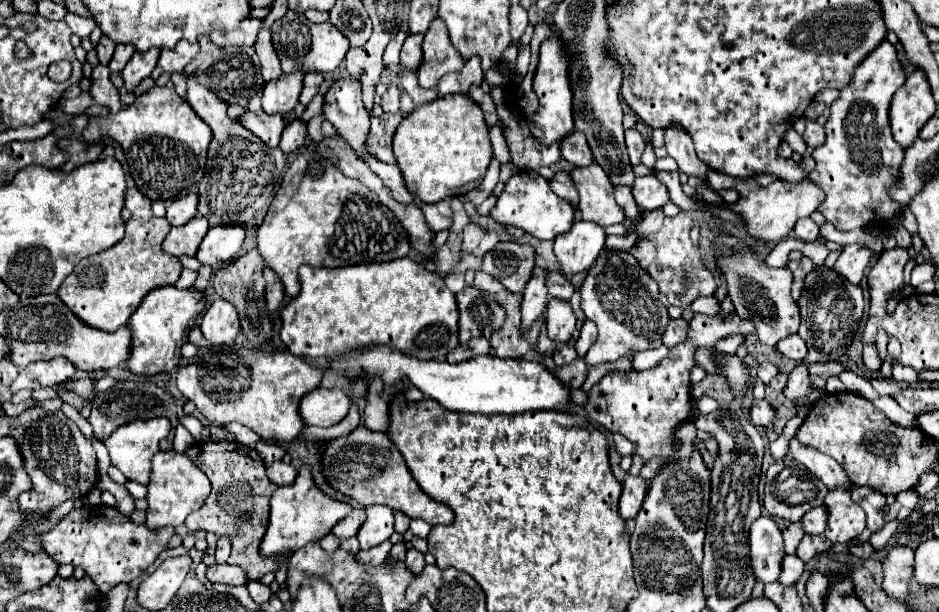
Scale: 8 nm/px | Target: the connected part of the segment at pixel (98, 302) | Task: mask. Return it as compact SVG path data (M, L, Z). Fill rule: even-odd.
M127 188L125 208L131 210L131 220L125 222L125 236L109 250L81 260L75 270L63 280L57 292L63 304L75 316L79 316L79 320L83 320L91 328L99 328L105 332L115 332L117 328L125 326L145 294L155 288L175 284L183 270L177 256L167 256L161 250L161 244L171 226L165 218L157 218L151 212L151 200L145 198L137 188ZM93 266L105 272L105 280L93 280Z

